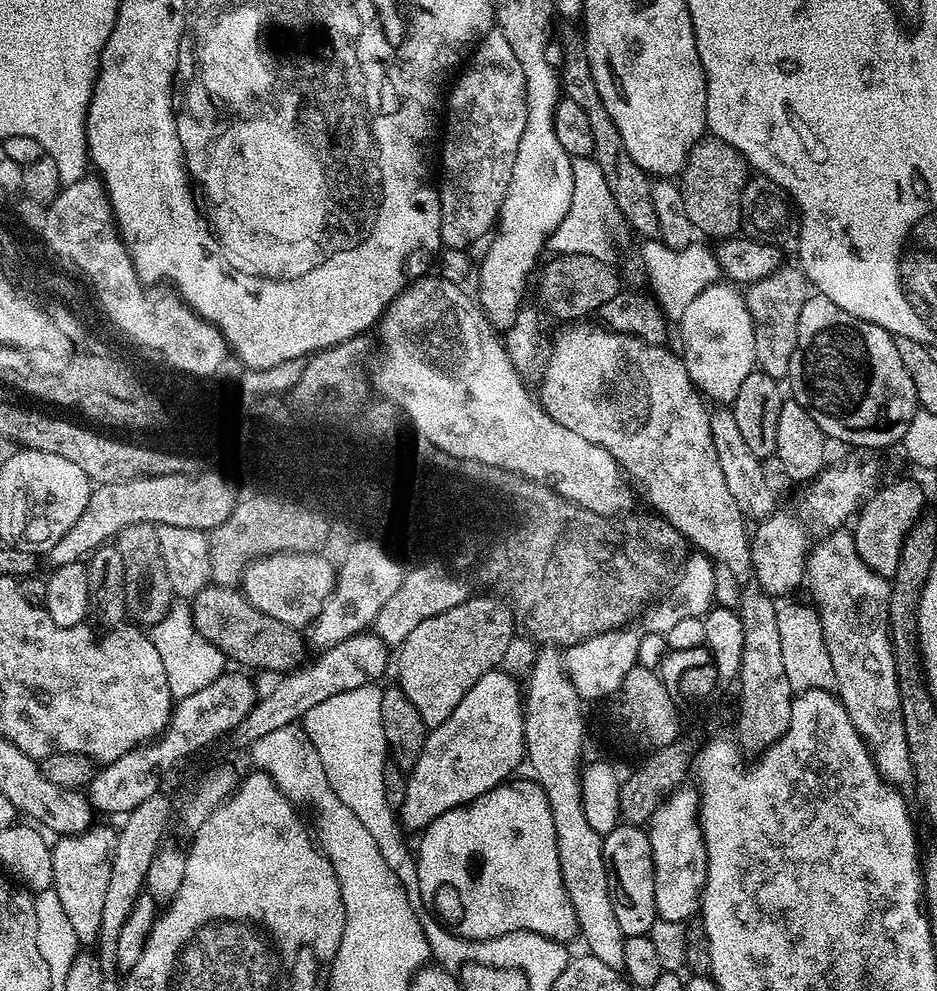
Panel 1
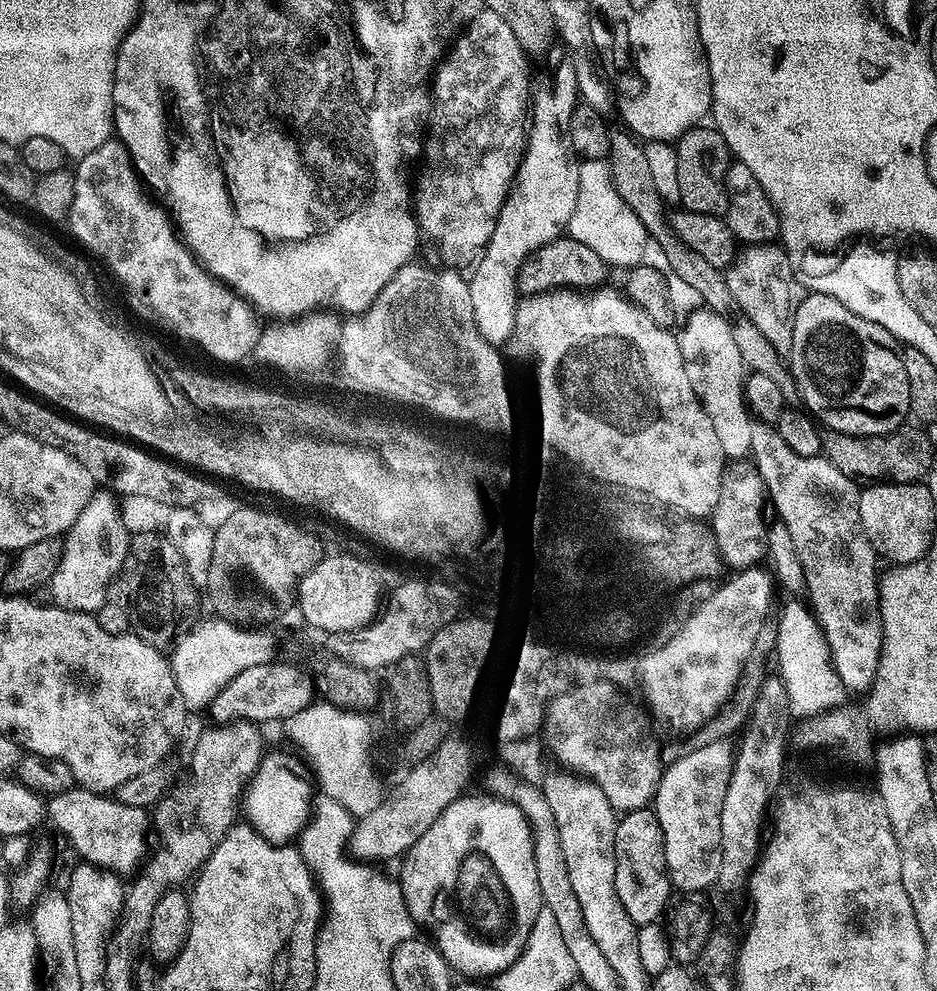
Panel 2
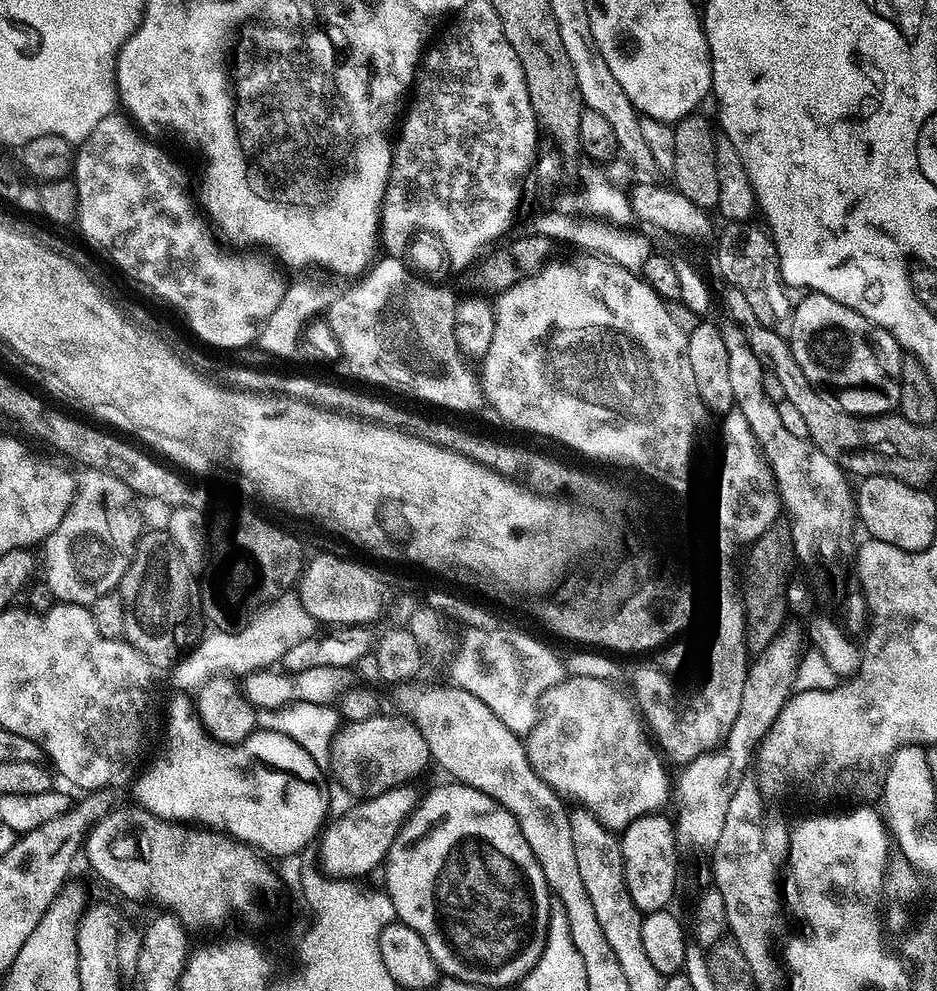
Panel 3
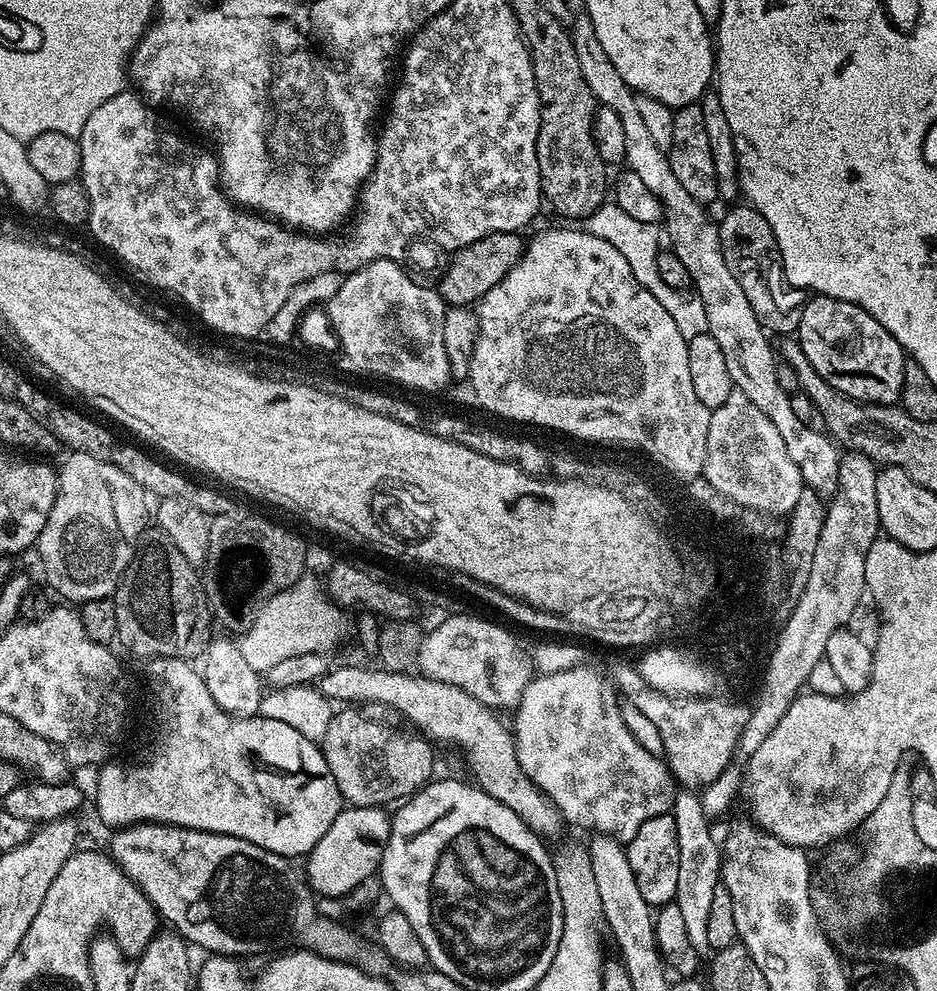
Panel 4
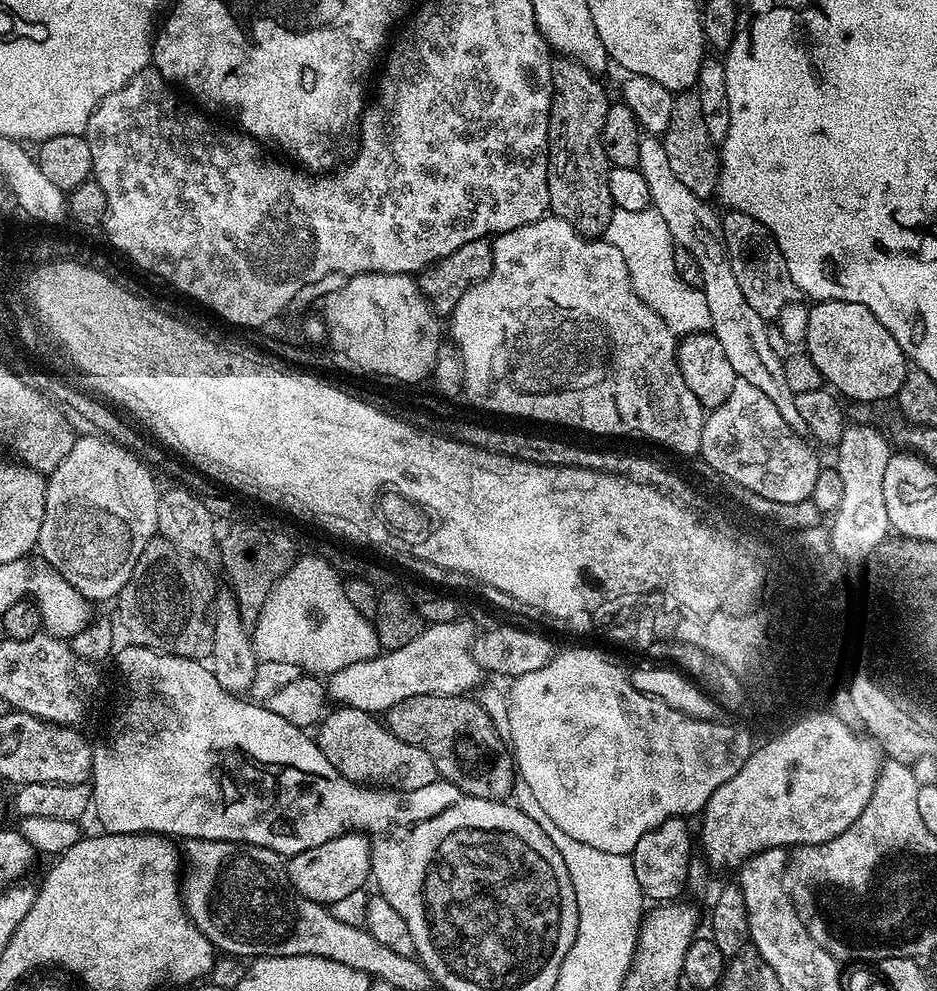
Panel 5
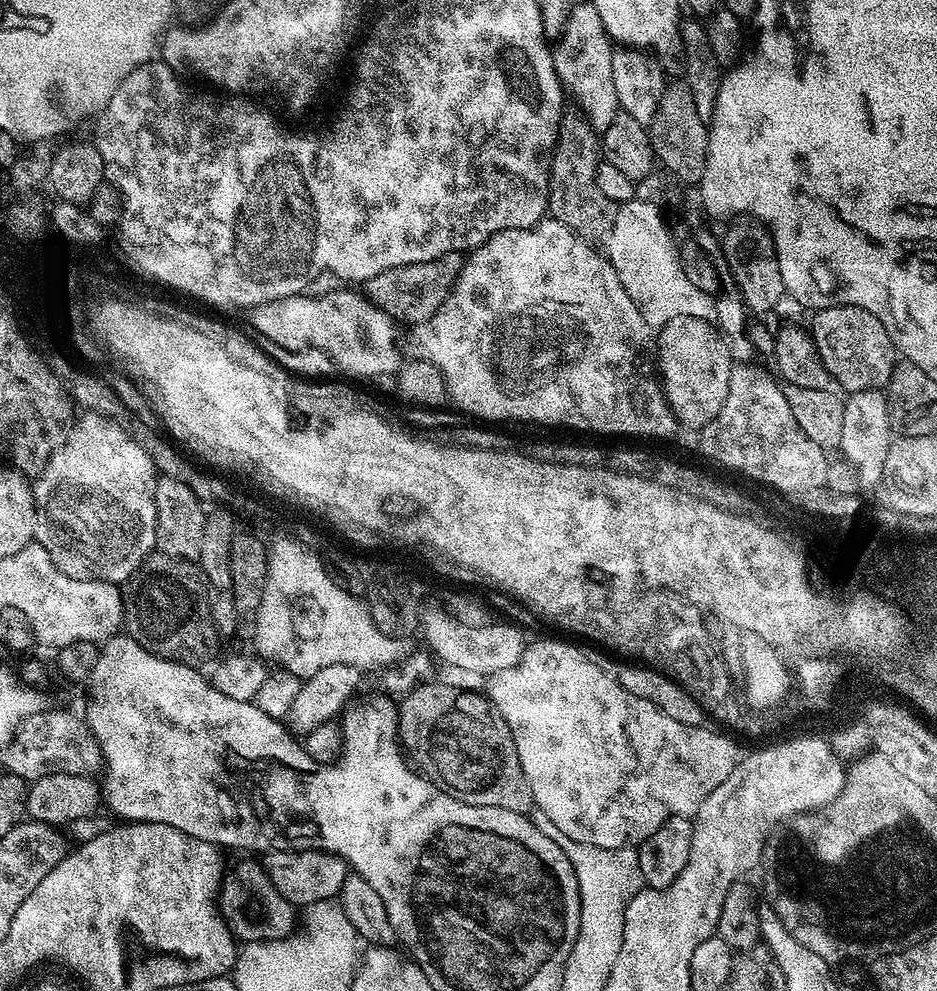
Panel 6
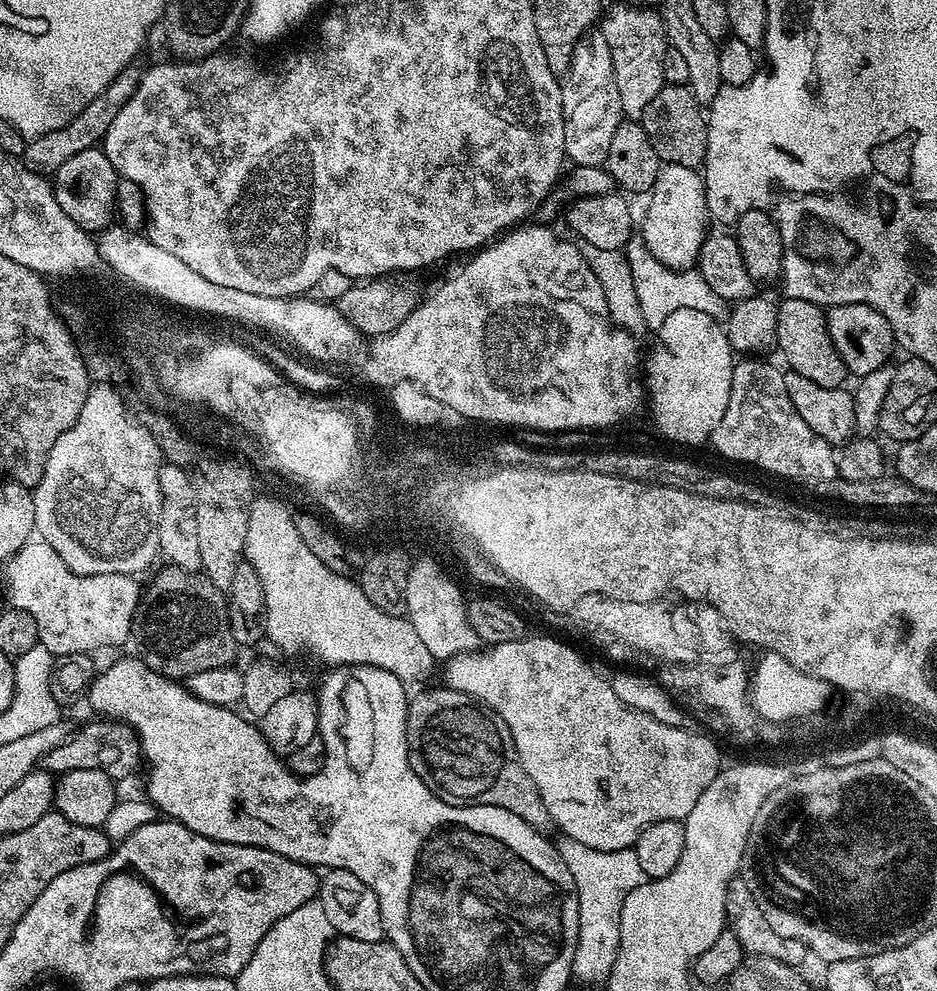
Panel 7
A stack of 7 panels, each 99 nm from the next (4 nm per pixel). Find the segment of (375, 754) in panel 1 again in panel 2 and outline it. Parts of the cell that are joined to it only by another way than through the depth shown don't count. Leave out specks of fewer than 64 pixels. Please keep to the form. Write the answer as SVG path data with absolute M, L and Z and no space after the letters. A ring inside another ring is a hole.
M313 702L298 710L298 714L287 717L282 724L289 738L312 763L318 788L320 783L319 791L334 798L338 806L346 806L354 818L378 810L386 795L386 788L380 785L380 776L372 765L372 728L364 716L367 715L360 710L349 710L329 702Z

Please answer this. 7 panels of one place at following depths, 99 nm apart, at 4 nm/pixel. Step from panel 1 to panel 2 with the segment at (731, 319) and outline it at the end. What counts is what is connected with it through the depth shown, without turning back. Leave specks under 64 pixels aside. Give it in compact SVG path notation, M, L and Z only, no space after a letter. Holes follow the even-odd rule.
M701 306L683 321L678 339L682 350L682 366L686 366L686 378L690 378L694 394L702 402L710 422L714 422L714 430L718 430L718 442L722 442L725 457L747 457L752 450L754 417L744 400L746 369L742 353L734 342L734 330L729 317L720 316L711 308Z

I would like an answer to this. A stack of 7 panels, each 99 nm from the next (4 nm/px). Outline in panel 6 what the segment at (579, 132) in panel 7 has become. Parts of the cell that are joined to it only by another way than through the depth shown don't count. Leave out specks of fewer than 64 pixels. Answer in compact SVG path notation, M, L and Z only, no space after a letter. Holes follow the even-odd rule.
M581 2L572 11L564 33L559 37L554 50L556 73L560 86L574 103L580 107L582 115L588 119L587 127L593 133L602 134L614 122L620 111L618 90L614 90L614 66L612 65L613 41L604 29L602 18L591 2Z

